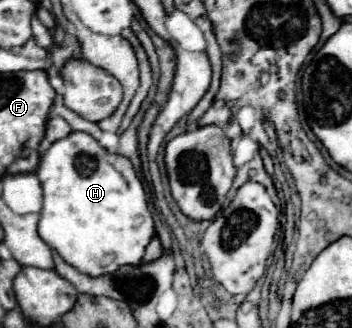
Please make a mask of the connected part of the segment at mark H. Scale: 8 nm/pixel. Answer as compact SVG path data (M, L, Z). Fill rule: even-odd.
M72 131L68 137L54 141L50 149L44 151L36 175L44 189L38 233L52 249L60 253L60 257L64 257L64 261L92 277L114 273L122 265L142 263L144 251L154 237L154 221L148 211L144 187L136 177L132 163L124 155L108 153L92 135Z

